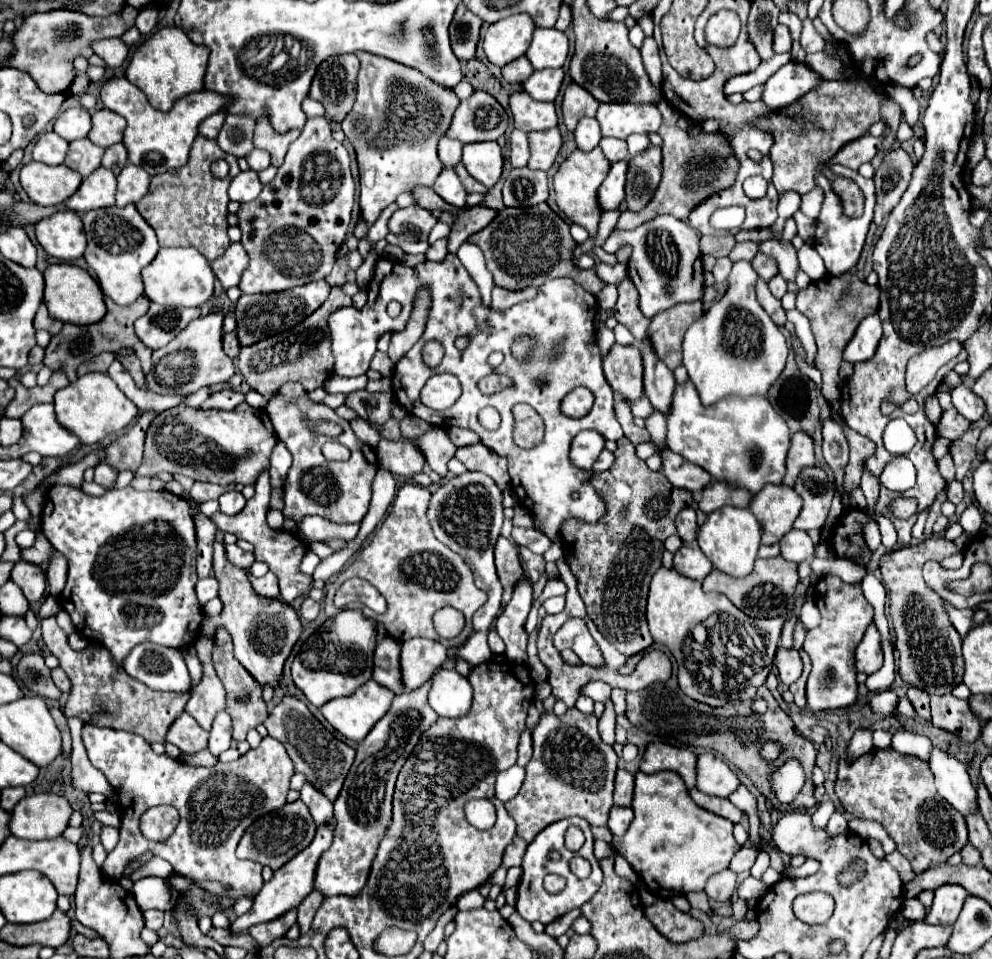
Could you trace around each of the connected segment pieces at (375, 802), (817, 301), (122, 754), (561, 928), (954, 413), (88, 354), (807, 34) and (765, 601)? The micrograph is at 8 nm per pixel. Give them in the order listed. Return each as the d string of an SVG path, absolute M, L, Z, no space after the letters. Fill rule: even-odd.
M426 681L414 691L396 695L390 711L374 725L374 729L356 749L354 765L344 779L338 801L334 801L334 843L326 853L322 853L316 865L314 891L322 893L324 897L358 897L362 893L370 873L370 865L374 861L374 853L378 849L378 841L390 825L392 793L398 771L404 765L406 757L412 753L422 731L426 731L438 719L436 711L428 705L430 685L432 683Z
M846 273L842 277L824 275L822 279L810 283L806 289L798 293L796 309L810 321L816 339L816 369L822 373L822 395L830 405L834 405L841 396L842 381L838 373L842 363L842 351L854 335L858 321L878 311L878 286L860 281L854 273Z
M84 725L82 739L90 763L106 775L108 783L120 795L120 841L104 861L104 875L122 879L132 859L152 853L166 859L180 875L224 883L230 891L230 897L220 899L224 911L234 905L236 897L244 893L256 895L260 891L264 883L262 865L240 861L234 851L242 833L254 819L276 811L286 803L294 767L288 753L282 749L282 743L264 737L256 749L250 749L238 761L218 763L208 769L180 763L168 755L156 755L144 737L128 731ZM156 805L172 805L180 813L180 823L166 841L150 841L140 831L142 813Z
M572 909L570 913L558 917L558 921L554 921L554 925L546 925L546 933L552 935L552 937L560 937L560 935L564 935L572 927L572 923L578 917L580 917L580 909Z
M952 408L942 413L940 423L936 425L936 431L948 439L958 439L966 433L968 427L970 423L955 408Z
M138 297L138 301L134 301L132 305L116 305L114 301L110 301L110 307L108 307L108 313L106 317L100 321L100 323L94 323L94 325L86 325L86 327L78 327L78 329L72 329L70 323L64 323L62 331L58 335L54 335L46 347L46 355L44 355L44 365L48 365L52 371L62 367L68 381L74 383L76 381L76 369L82 361L90 361L92 357L104 353L104 351L110 351L110 353L116 353L120 351L122 347L132 347L136 351L136 355L140 357L142 361L142 367L144 369L150 369L152 363L150 363L150 355L152 351L148 347L144 347L140 343L140 339L136 337L134 333L134 321L138 317L142 317L144 313L148 311L148 299L146 297Z
M804 19L804 29L802 29L802 37L800 37L800 45L806 53L816 53L822 51L826 41L820 37L820 33L814 29L810 19Z
M780 555L772 557L772 559L756 559L754 571L748 577L734 579L726 573L718 573L716 569L712 569L702 583L704 591L718 591L718 593L726 595L738 609L742 609L750 617L782 615L794 597L796 585L798 585L798 563L786 561Z

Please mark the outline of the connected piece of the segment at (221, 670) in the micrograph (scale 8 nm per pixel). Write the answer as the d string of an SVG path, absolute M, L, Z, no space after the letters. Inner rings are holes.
M226 629L216 631L216 637L214 637L214 665L216 665L218 677L222 679L222 683L226 687L226 711L232 715L234 739L244 741L246 733L250 729L264 723L264 719L268 717L268 709L266 709L266 703L262 701L262 687L246 673L246 669L242 669L242 665L238 665L234 653L232 653L230 633L226 633Z

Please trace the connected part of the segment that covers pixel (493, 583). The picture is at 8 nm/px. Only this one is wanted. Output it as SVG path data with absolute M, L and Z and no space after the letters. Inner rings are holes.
M466 471L450 479L432 495L428 519L438 541L442 541L446 547L456 551L470 565L476 585L480 589L486 589L488 593L486 605L474 613L474 633L468 637L468 641L462 647L452 651L450 659L466 659L472 665L488 663L492 659L492 651L488 649L486 635L500 613L500 601L502 601L502 585L494 567L494 545L496 539L500 537L500 527L504 521L502 491L494 485L494 481L490 481L490 477L478 471Z

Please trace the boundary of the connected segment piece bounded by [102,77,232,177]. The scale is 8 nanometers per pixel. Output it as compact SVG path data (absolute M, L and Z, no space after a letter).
M114 77L114 79L108 79L102 87L102 103L106 109L122 115L128 121L128 127L124 131L128 161L132 165L142 167L144 171L148 171L150 177L154 177L158 173L166 173L170 169L178 169L186 165L192 141L198 135L198 125L206 117L230 105L232 99L228 95L218 95L212 91L198 91L198 93L192 93L190 97L182 97L182 101L176 101L170 113L162 113L162 111L156 111L148 103L146 95L136 85L132 85L126 77Z

